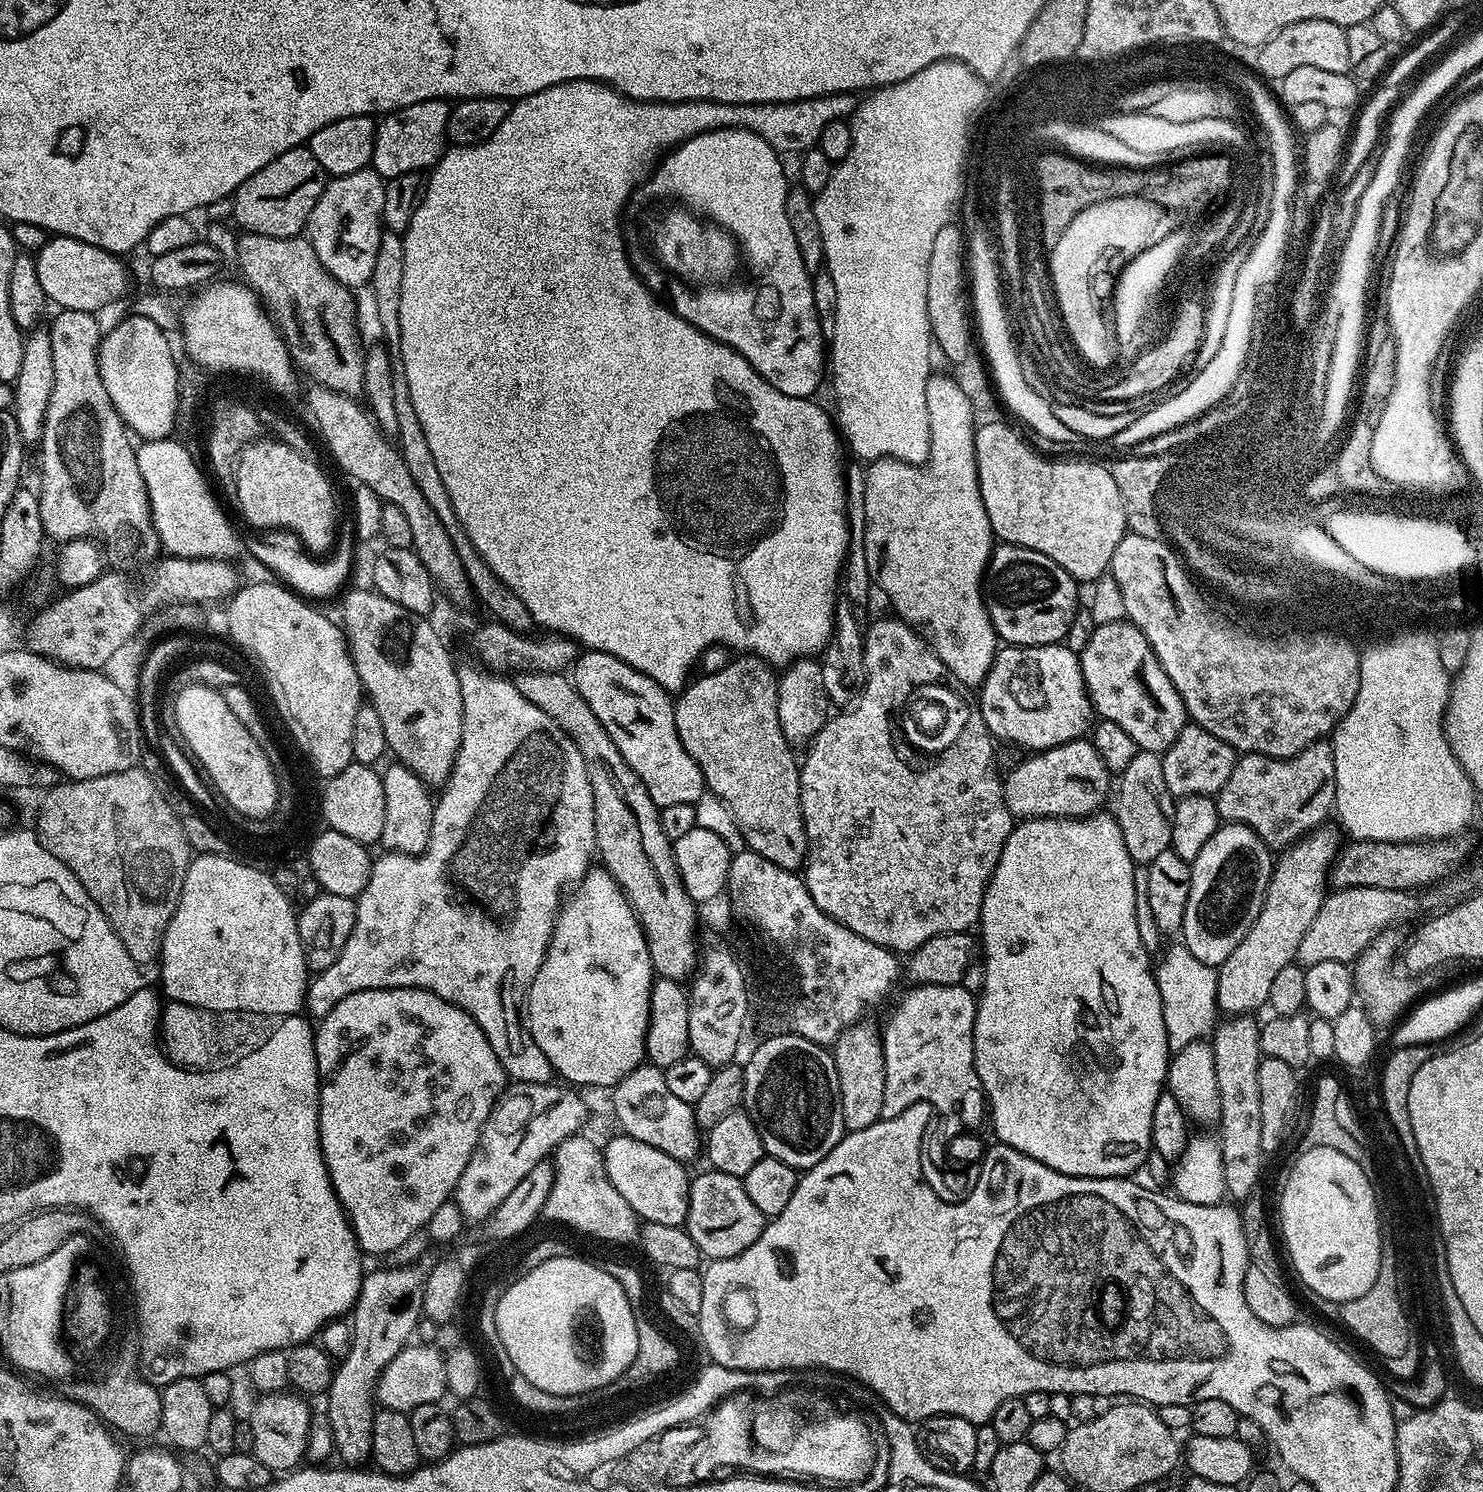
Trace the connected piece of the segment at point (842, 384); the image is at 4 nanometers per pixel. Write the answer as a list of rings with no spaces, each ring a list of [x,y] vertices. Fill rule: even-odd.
[[[939,60],[926,70],[918,70],[910,78],[885,88],[869,91],[857,103],[856,111],[850,117],[852,125],[852,145],[850,154],[833,167],[830,182],[815,193],[812,209],[814,218],[818,218],[818,230],[822,230],[822,246],[824,247],[824,263],[826,270],[833,276],[837,290],[837,321],[834,336],[830,341],[830,380],[836,391],[836,412],[834,420],[838,425],[839,435],[843,443],[852,447],[852,452],[864,462],[880,460],[883,456],[893,456],[895,460],[904,460],[908,464],[923,465],[930,454],[930,410],[926,410],[926,386],[928,377],[933,375],[932,352],[934,356],[934,341],[932,327],[926,310],[926,282],[928,281],[928,263],[934,250],[934,238],[938,238],[938,230],[953,219],[952,211],[957,211],[961,203],[961,191],[966,175],[966,157],[968,149],[964,140],[964,125],[966,114],[972,113],[973,108],[980,102],[981,88],[973,76],[964,71],[960,65],[950,60]]]

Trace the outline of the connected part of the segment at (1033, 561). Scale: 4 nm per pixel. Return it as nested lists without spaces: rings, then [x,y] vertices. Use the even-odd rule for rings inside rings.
[[[1003,542],[992,549],[982,585],[984,605],[997,637],[1005,645],[1023,645],[1025,648],[1058,644],[1067,637],[1078,607],[1076,588],[1078,581],[1066,574],[1054,558],[1038,554],[1038,550]]]

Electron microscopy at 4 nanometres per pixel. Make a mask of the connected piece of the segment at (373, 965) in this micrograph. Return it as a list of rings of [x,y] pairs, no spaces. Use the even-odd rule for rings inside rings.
[[[461,663],[456,669],[458,686],[462,690],[464,699],[462,738],[452,772],[448,776],[448,781],[442,786],[441,792],[444,793],[438,796],[432,809],[430,842],[419,856],[385,851],[384,856],[377,855],[373,859],[370,882],[366,882],[359,896],[355,897],[354,930],[350,930],[350,938],[346,938],[346,946],[342,946],[342,954],[338,954],[338,962],[334,962],[334,966],[326,966],[326,970],[315,973],[311,977],[306,997],[306,1012],[309,1017],[323,1018],[342,998],[358,990],[424,988],[427,992],[438,994],[438,998],[458,1005],[462,1010],[466,1010],[466,1014],[476,1019],[482,1034],[486,1034],[494,1054],[498,1054],[498,1062],[502,1062],[504,1073],[507,1074],[509,1081],[518,1084],[547,1084],[554,1076],[550,1058],[546,1058],[546,1054],[538,1050],[538,1042],[534,1042],[534,1038],[528,1033],[522,1009],[526,1004],[528,988],[534,982],[544,961],[548,944],[552,940],[556,913],[559,912],[562,897],[565,895],[564,888],[571,889],[579,884],[594,864],[594,853],[597,851],[594,790],[590,786],[588,763],[582,758],[582,750],[578,750],[578,746],[568,737],[562,726],[554,718],[550,718],[550,714],[545,714],[544,711],[538,710],[538,706],[522,698],[522,694],[518,694],[516,685],[511,679],[493,674],[473,664]]]

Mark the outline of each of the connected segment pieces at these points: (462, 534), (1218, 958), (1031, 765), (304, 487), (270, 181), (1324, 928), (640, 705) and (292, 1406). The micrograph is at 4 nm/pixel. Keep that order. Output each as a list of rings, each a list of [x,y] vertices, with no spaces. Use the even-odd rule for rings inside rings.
[[[396,358],[392,361],[392,381],[394,381],[394,411],[398,417],[398,430],[395,439],[398,441],[400,456],[404,459],[410,475],[414,478],[415,485],[422,490],[422,495],[429,502],[430,508],[436,512],[438,520],[442,522],[450,540],[454,543],[458,558],[461,559],[463,569],[466,570],[468,581],[472,584],[473,595],[477,601],[483,602],[489,612],[499,623],[516,632],[531,633],[536,626],[533,616],[526,608],[526,604],[496,574],[486,565],[486,562],[477,550],[473,542],[466,534],[465,528],[458,522],[458,514],[454,514],[454,502],[450,502],[450,493],[442,483],[442,474],[438,474],[438,466],[434,463],[434,454],[426,442],[426,430],[422,430],[422,422],[418,422],[418,414],[414,410],[414,402],[410,402],[410,386],[404,377],[404,362]]]
[[[1221,823],[1216,832],[1202,846],[1198,858],[1191,861],[1192,881],[1190,882],[1190,898],[1186,902],[1182,942],[1194,954],[1194,958],[1213,966],[1219,966],[1226,958],[1230,958],[1230,950],[1242,942],[1246,930],[1254,926],[1254,918],[1262,910],[1262,902],[1266,894],[1266,886],[1272,881],[1273,853],[1245,824]]]
[[[1091,739],[1071,740],[1025,756],[1028,757],[1008,774],[1006,772],[1001,781],[1003,801],[1015,819],[1041,820],[1044,816],[1083,818],[1105,807],[1104,799],[1110,796],[1110,773]]]
[[[278,439],[255,440],[240,451],[234,493],[246,523],[256,528],[289,528],[310,551],[324,554],[336,543],[336,496],[327,474],[308,458]]]
[[[306,146],[291,148],[238,186],[232,200],[231,219],[237,220],[244,232],[270,238],[299,236],[305,231],[314,202],[322,198],[325,183],[326,173],[318,166],[318,158],[314,158],[311,150]]]
[[[1370,886],[1337,888],[1325,895],[1310,930],[1302,934],[1302,942],[1296,951],[1296,960],[1307,966],[1314,962],[1342,962],[1351,965],[1368,948],[1370,942],[1381,932],[1391,929],[1395,920],[1408,920],[1420,904],[1411,891],[1378,890]]]
[[[584,650],[577,655],[576,663],[570,672],[570,679],[576,685],[578,694],[582,694],[582,698],[586,698],[586,706],[590,706],[590,710],[594,710],[594,714],[598,714],[598,722],[602,722],[602,726],[606,730],[606,734],[610,734],[614,746],[618,746],[618,754],[622,754],[622,758],[626,758],[630,770],[634,770],[634,774],[638,774],[638,778],[642,778],[642,786],[646,786],[656,807],[661,809],[666,806],[675,806],[677,802],[696,805],[698,798],[703,796],[706,791],[704,775],[698,762],[694,762],[694,758],[686,750],[686,746],[682,746],[682,742],[678,738],[678,730],[674,722],[676,705],[670,693],[662,686],[658,686],[658,682],[654,682],[654,678],[650,678],[646,674],[634,670],[626,662],[614,658],[614,654],[595,650]]]
[[[292,1390],[261,1395],[259,1399],[253,1406],[250,1417],[254,1430],[254,1446],[251,1453],[273,1474],[287,1474],[305,1459],[307,1436],[310,1434],[314,1412],[308,1409],[309,1401]]]

